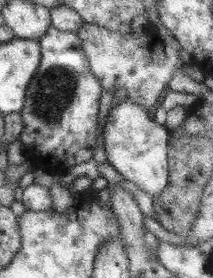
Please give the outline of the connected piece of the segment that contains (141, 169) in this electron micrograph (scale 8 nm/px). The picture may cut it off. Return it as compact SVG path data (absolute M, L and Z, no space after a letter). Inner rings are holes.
M123 99L119 105L109 110L103 133L106 161L113 169L134 183L135 187L145 191L151 198L159 195L167 183L167 143L170 131L161 124L149 119L146 110L133 104L129 99Z

